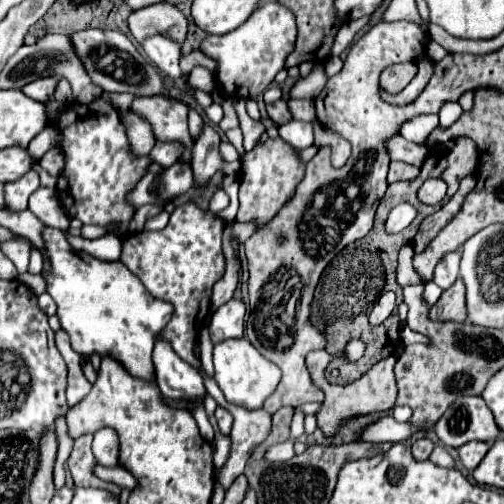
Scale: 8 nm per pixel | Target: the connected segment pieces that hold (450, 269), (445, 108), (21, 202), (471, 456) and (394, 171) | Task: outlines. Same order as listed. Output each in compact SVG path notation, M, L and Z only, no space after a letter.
M461 251L447 253L435 267L433 273L433 283L437 283L441 289L447 289L455 283L459 277L459 261L461 261Z
M447 102L443 104L441 111L439 111L439 125L441 127L453 125L461 117L461 113L463 113L463 109L461 109L461 105L458 102Z
M33 169L27 175L23 175L21 179L13 181L13 183L5 183L5 211L11 213L19 213L27 209L27 199L33 191L39 189L39 173Z
M471 441L471 443L467 443L467 445L461 445L459 455L461 455L463 465L465 465L469 471L473 471L473 469L481 463L481 459L485 457L487 451L489 451L489 443Z
M391 161L391 167L389 167L389 183L409 181L409 179L415 179L417 175L419 175L419 167L409 165L409 163L403 163L403 161Z

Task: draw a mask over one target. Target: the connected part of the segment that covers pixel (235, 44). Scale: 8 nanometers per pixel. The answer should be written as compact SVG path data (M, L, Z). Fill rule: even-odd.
M273 1L255 9L255 13L235 31L225 35L207 35L201 41L199 49L217 63L215 79L227 95L255 99L271 85L273 77L283 69L285 57L293 51L295 35L297 25L293 13Z

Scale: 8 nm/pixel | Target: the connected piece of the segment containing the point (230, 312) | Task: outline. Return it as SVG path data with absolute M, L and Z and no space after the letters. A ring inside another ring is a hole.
M231 299L221 305L211 317L211 341L219 343L225 339L239 339L245 331L245 305L243 301Z

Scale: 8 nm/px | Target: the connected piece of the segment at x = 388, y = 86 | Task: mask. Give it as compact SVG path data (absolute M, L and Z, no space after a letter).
M401 63L401 65L387 67L381 73L381 87L387 93L401 93L405 89L405 85L415 77L415 73L417 73L415 63Z

